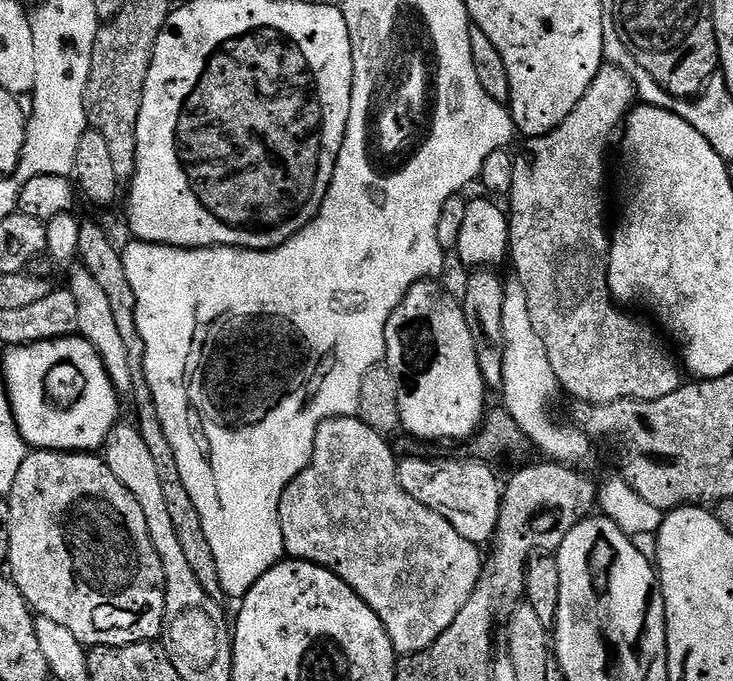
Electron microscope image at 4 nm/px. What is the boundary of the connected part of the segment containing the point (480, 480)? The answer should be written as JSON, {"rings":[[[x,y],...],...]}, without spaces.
{"rings":[[[412,456],[409,460],[401,459],[400,481],[402,490],[410,494],[422,506],[430,506],[462,538],[474,542],[477,546],[484,546],[496,535],[498,518],[500,517],[500,497],[502,495],[501,481],[496,481],[496,476],[491,472],[487,463],[475,458],[468,460],[423,460],[420,456]]]}

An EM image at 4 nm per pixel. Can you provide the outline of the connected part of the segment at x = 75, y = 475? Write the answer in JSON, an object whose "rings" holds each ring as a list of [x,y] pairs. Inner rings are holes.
{"rings":[[[29,451],[22,467],[18,469],[18,478],[14,480],[12,492],[6,499],[10,506],[7,571],[36,616],[45,616],[50,618],[50,622],[58,622],[58,626],[66,626],[66,630],[70,630],[70,634],[74,634],[80,644],[92,648],[121,648],[127,644],[159,641],[166,610],[166,574],[162,570],[162,558],[158,558],[158,550],[154,550],[154,542],[150,542],[150,529],[146,526],[146,518],[142,515],[134,494],[130,494],[130,490],[126,490],[126,486],[122,486],[122,482],[114,478],[114,470],[110,470],[110,466],[105,464],[103,455],[90,452]]]}

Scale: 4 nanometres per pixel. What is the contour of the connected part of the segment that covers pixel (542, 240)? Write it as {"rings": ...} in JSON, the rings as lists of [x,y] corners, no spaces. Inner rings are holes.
{"rings":[[[605,63],[604,67],[598,70],[590,90],[586,90],[582,102],[578,102],[578,106],[574,106],[570,118],[566,118],[566,122],[562,122],[562,126],[558,126],[550,134],[531,137],[525,143],[528,145],[525,146],[524,153],[519,153],[516,156],[516,165],[514,166],[514,186],[510,193],[512,212],[510,208],[510,215],[508,216],[508,256],[510,257],[510,264],[512,260],[513,270],[516,271],[513,272],[514,279],[522,286],[526,306],[530,306],[530,322],[534,322],[534,330],[538,330],[538,338],[542,338],[542,346],[546,346],[550,366],[554,366],[557,385],[563,391],[565,388],[570,395],[575,397],[575,401],[586,404],[609,404],[619,400],[657,400],[658,398],[666,398],[666,394],[674,394],[674,390],[678,390],[682,383],[682,377],[680,377],[682,368],[677,357],[673,353],[672,357],[660,345],[659,338],[642,321],[635,320],[634,317],[627,316],[624,313],[627,311],[613,300],[612,291],[608,285],[608,255],[612,249],[610,224],[604,221],[604,179],[608,176],[608,151],[611,148],[613,151],[614,141],[617,139],[628,113],[632,111],[637,100],[636,84],[632,77],[627,72],[617,68],[615,64]]]}

